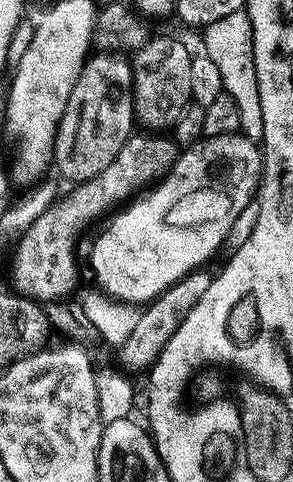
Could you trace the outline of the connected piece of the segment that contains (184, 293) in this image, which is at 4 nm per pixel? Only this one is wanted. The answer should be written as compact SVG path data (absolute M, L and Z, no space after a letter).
M194 271L164 291L162 295L150 302L138 314L136 326L120 344L122 346L118 356L124 364L122 366L125 371L142 370L144 372L151 369L152 364L161 356L161 352L165 349L170 338L174 336L175 330L178 330L178 326L182 324L187 314L190 314L190 310L197 305L198 299L206 294L206 290L210 288L212 278L213 273L211 271Z

